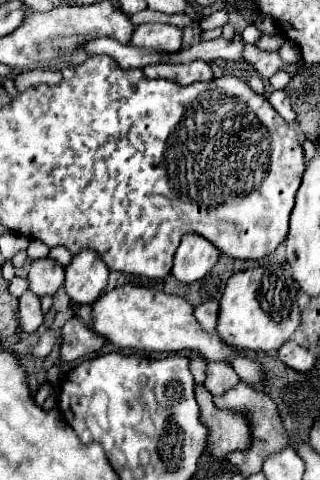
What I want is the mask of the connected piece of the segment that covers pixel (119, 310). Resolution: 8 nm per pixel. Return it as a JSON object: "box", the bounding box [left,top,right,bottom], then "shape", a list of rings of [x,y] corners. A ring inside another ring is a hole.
{"box":[92,285,264,389],"shape":[[[124,285],[104,293],[92,305],[92,315],[94,315],[92,329],[120,349],[158,351],[158,353],[182,351],[182,349],[198,351],[206,363],[216,363],[216,361],[230,363],[242,383],[260,389],[264,385],[264,373],[260,363],[254,359],[242,357],[234,347],[228,347],[226,343],[222,343],[218,335],[206,333],[194,319],[192,309],[194,307],[184,297],[166,295],[162,291],[154,291],[148,287]]]}

